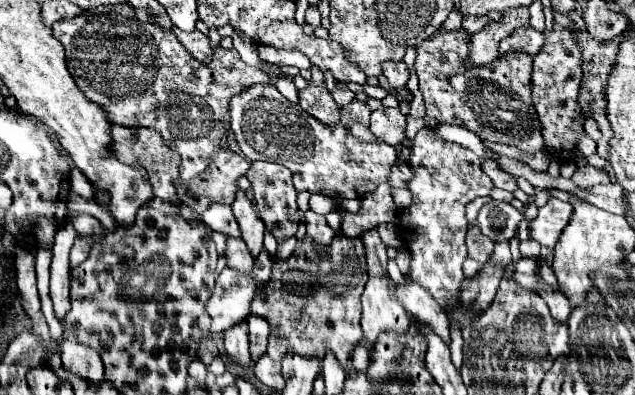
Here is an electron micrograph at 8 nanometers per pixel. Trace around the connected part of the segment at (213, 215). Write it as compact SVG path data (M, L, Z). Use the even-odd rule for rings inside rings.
M211 205L205 213L201 215L202 222L211 227L213 231L219 231L225 235L241 237L241 231L237 229L237 221L227 205Z

